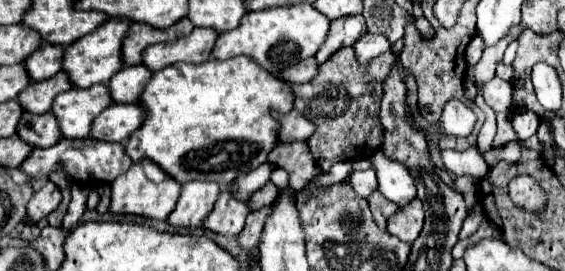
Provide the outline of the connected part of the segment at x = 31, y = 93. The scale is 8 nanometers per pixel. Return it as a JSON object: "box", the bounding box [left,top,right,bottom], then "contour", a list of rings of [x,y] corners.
{"box":[18,72,72,114],"contour":[[[58,72],[56,76],[42,80],[42,82],[30,82],[20,94],[18,94],[18,102],[24,110],[32,112],[32,114],[44,114],[50,110],[52,98],[60,92],[66,92],[68,88],[72,88],[68,76],[64,72]]]}

